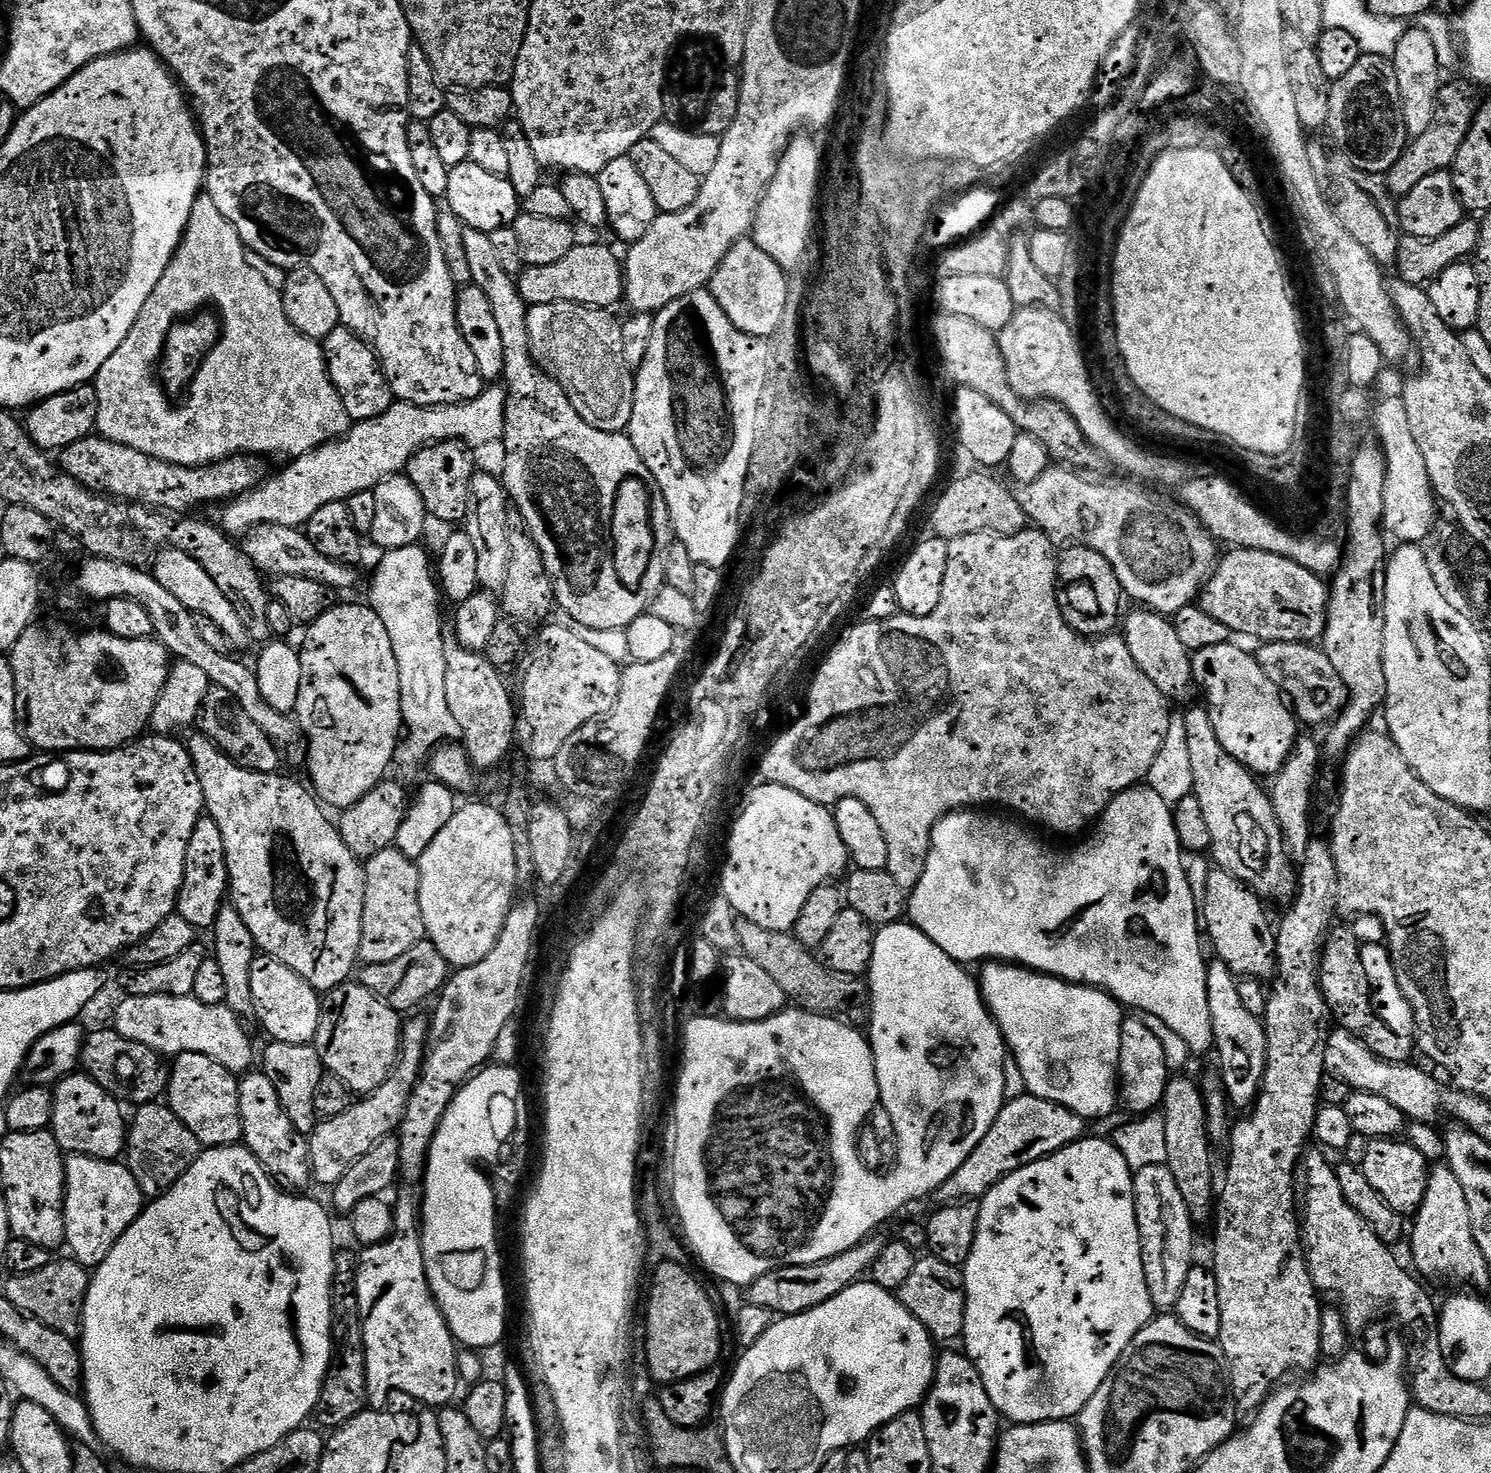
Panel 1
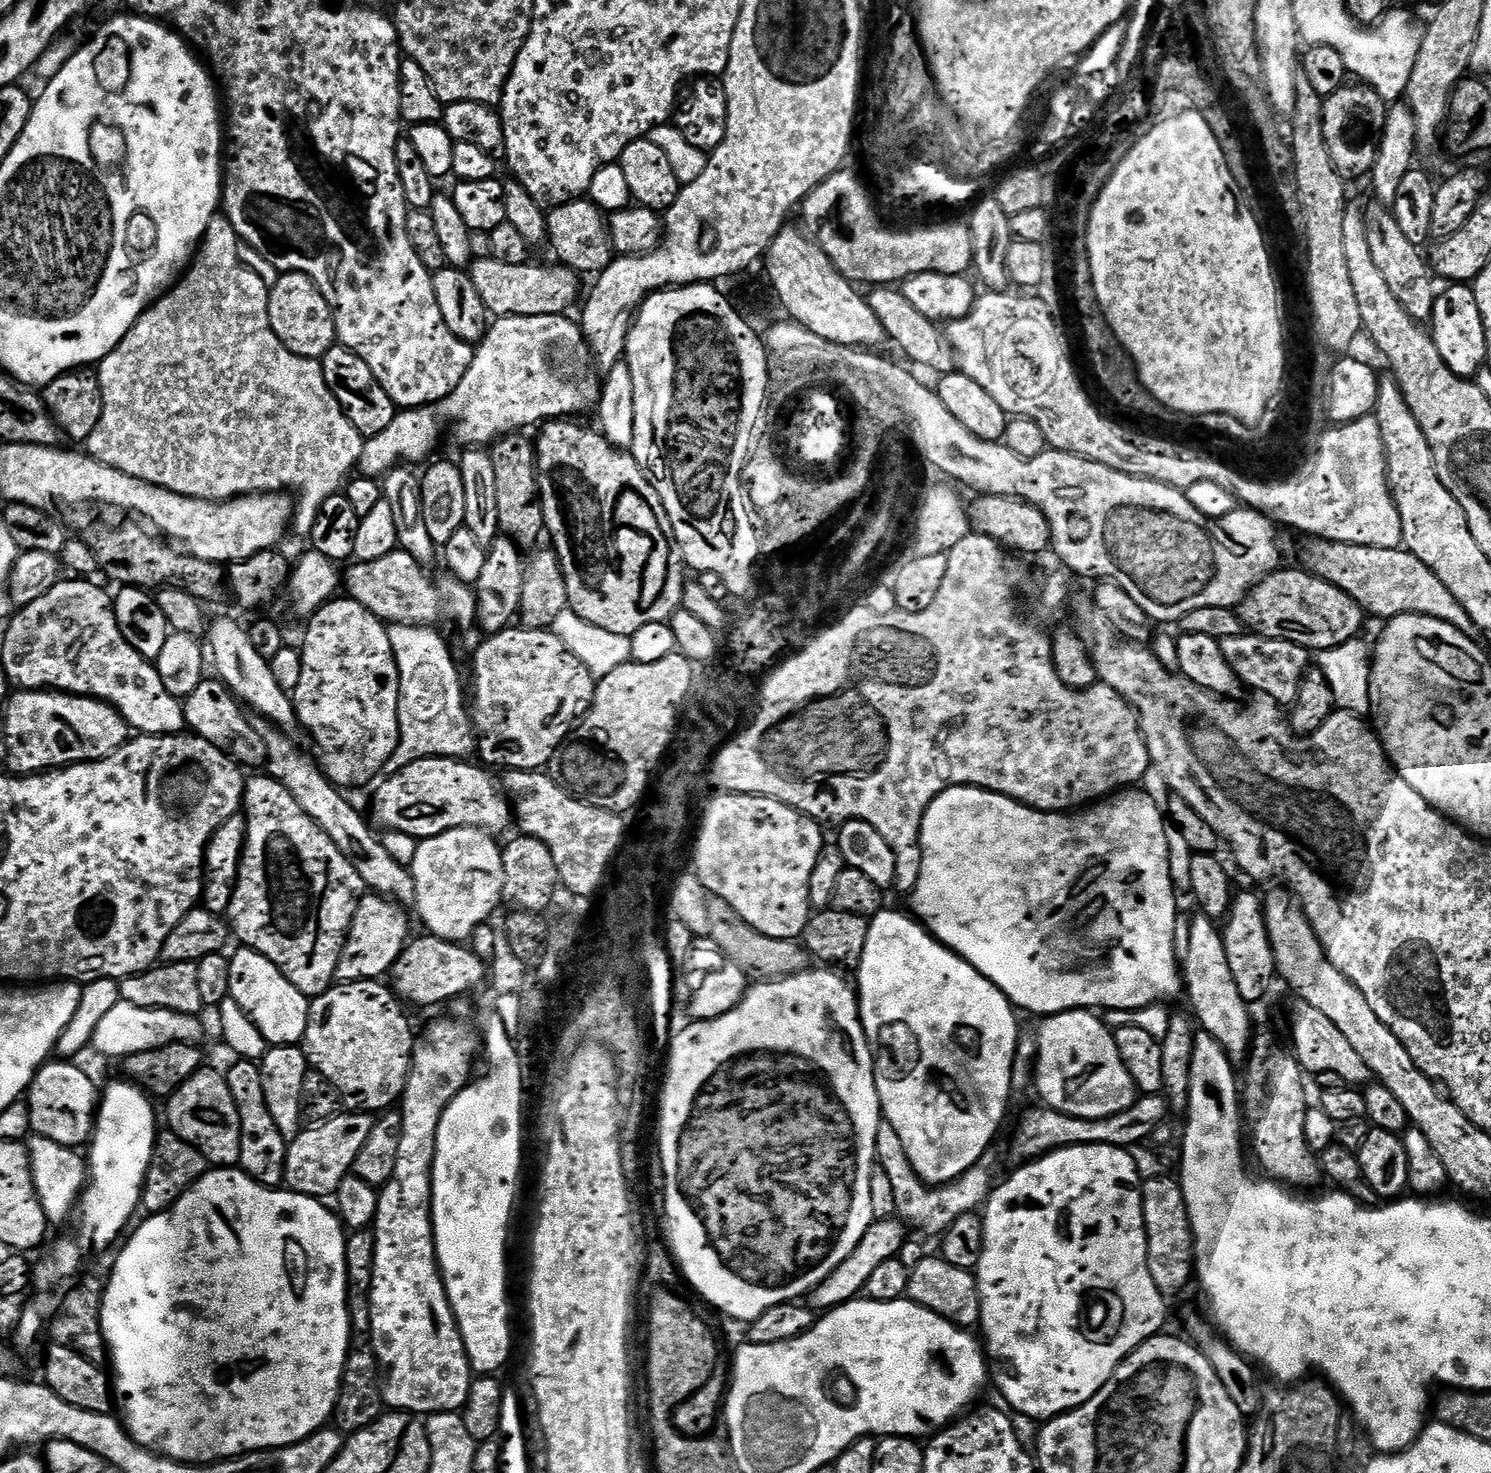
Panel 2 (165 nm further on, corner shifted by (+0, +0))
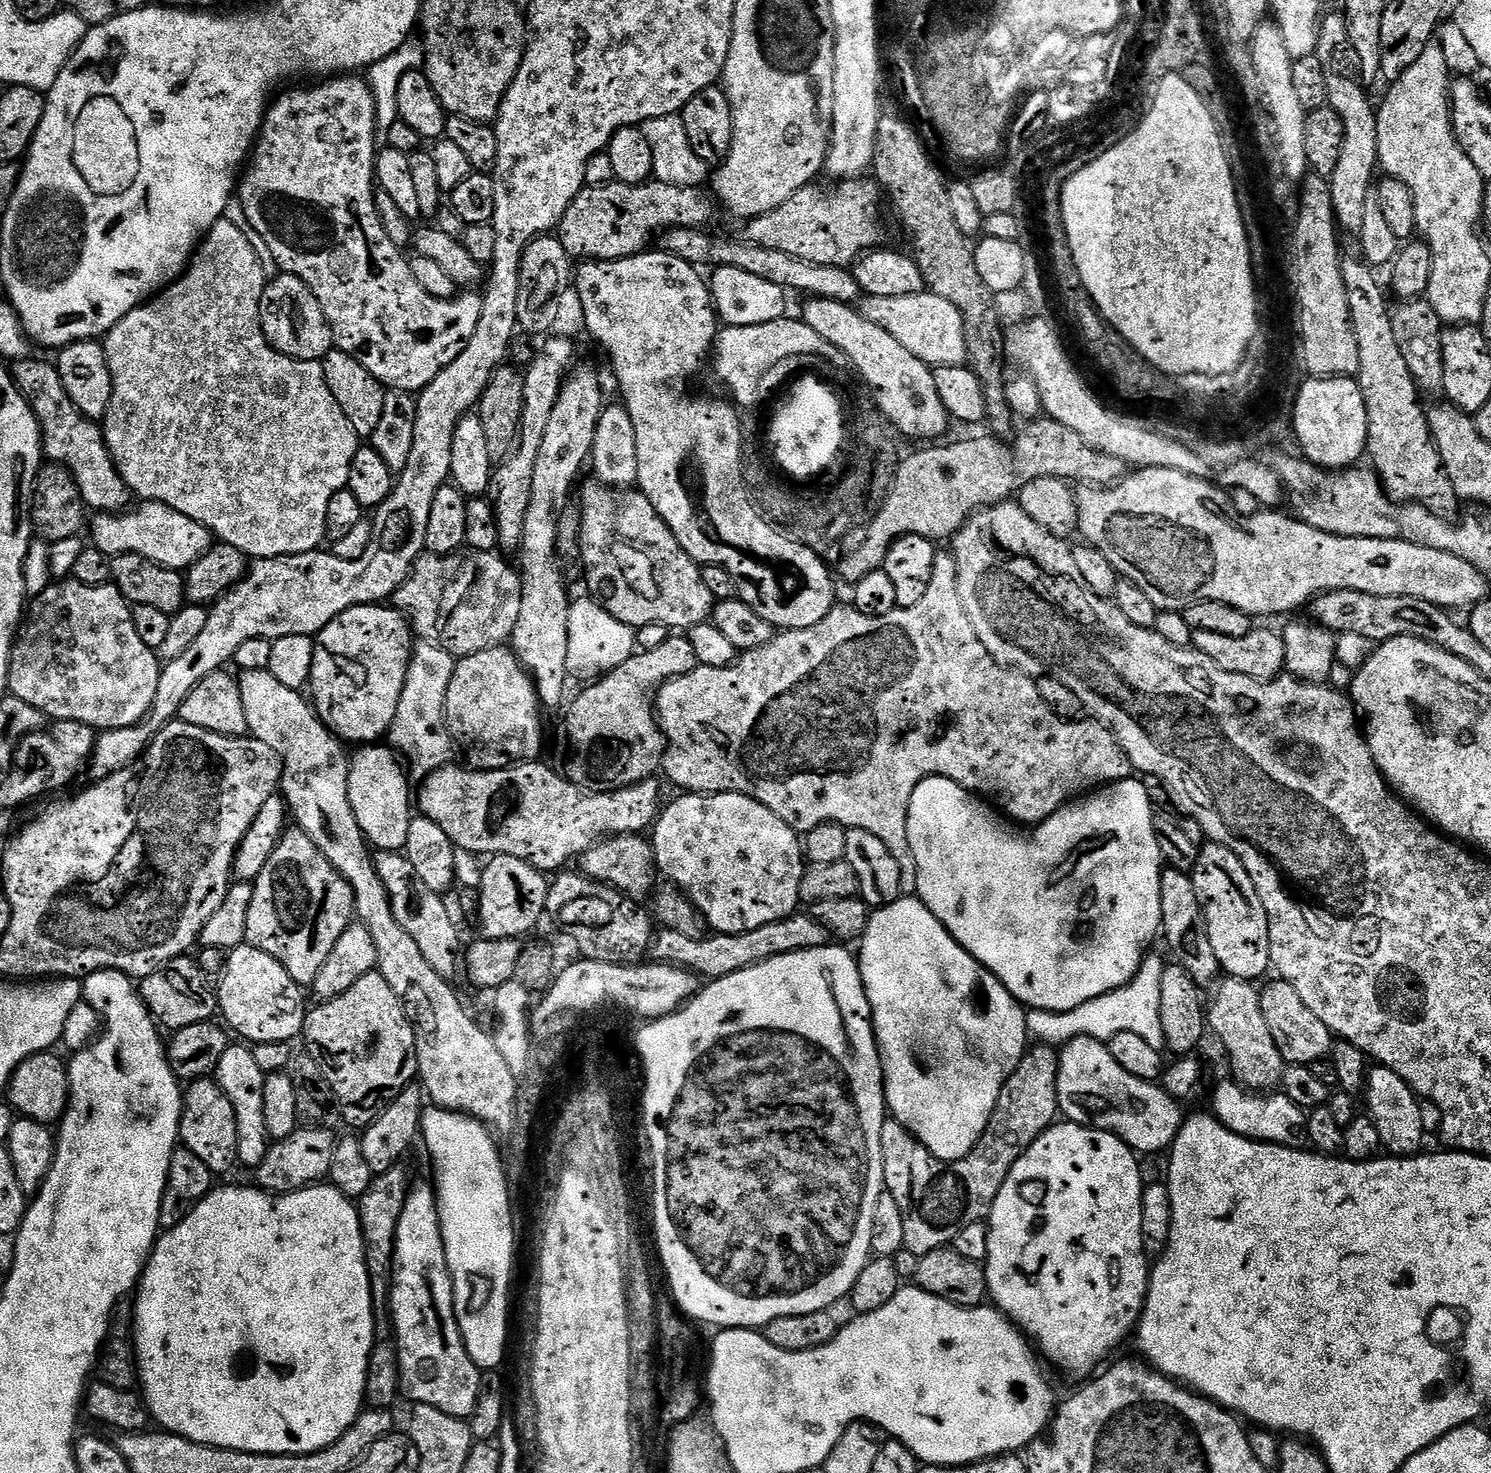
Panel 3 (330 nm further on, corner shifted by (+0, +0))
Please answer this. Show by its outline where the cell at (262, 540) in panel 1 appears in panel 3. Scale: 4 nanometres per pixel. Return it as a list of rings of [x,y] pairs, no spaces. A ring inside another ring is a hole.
[[[461,550],[459,552],[453,552],[451,556],[421,554],[416,560],[416,564],[412,567],[412,573],[406,578],[406,582],[402,582],[402,586],[390,598],[391,603],[397,612],[401,612],[401,614],[408,619],[408,623],[412,625],[413,633],[415,633],[423,643],[438,646],[457,658],[469,656],[470,654],[478,654],[482,650],[490,650],[491,648],[507,645],[509,641],[511,641],[514,625],[518,623],[518,613],[522,610],[522,586],[520,585],[519,571],[517,571],[513,565],[511,568],[503,558],[505,559],[499,551],[474,552],[471,550]]]

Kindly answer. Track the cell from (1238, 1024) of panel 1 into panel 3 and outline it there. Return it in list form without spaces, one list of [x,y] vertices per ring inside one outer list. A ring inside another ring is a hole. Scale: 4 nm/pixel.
[[[1168,866],[1161,871],[1160,885],[1162,886],[1162,932],[1163,935],[1168,935],[1168,948],[1172,951],[1171,959],[1184,967],[1200,989],[1208,990],[1208,987],[1211,989],[1221,979],[1222,973],[1218,958],[1214,954],[1214,946],[1210,942],[1210,934],[1206,930],[1204,908],[1200,905],[1198,894],[1194,894],[1191,875]]]

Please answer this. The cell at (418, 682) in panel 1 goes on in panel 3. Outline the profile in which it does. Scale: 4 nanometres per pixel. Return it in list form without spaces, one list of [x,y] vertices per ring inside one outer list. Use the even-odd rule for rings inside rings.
[[[420,642],[412,649],[412,661],[408,667],[402,698],[398,702],[398,714],[394,714],[394,722],[387,739],[391,747],[410,765],[413,781],[423,781],[424,777],[431,772],[437,772],[453,759],[454,737],[448,731],[444,707],[446,690],[450,690],[450,678],[456,669],[456,661],[457,657],[433,644]]]

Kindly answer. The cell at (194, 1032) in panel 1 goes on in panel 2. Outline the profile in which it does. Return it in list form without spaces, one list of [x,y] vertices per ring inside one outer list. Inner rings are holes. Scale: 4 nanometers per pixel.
[[[120,1000],[114,1006],[110,1006],[110,1011],[104,1015],[102,1022],[98,1022],[92,1035],[91,1047],[97,1048],[104,1056],[127,1058],[134,1054],[142,1054],[146,1050],[170,1046],[176,1040],[183,1044],[200,1044],[204,1036],[200,1019],[199,1015],[191,1016],[174,1010],[130,1006],[130,1002]]]

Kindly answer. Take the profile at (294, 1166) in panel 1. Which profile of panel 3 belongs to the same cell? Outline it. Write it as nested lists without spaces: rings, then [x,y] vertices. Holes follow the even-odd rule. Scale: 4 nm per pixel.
[[[244,1042],[229,1043],[226,1054],[218,1061],[214,1079],[230,1098],[230,1106],[234,1106],[234,1118],[238,1122],[238,1154],[237,1161],[245,1164],[248,1170],[254,1170],[266,1158],[270,1147],[270,1137],[266,1130],[266,1113],[264,1111],[262,1090],[266,1086],[266,1074],[258,1066],[252,1048]]]

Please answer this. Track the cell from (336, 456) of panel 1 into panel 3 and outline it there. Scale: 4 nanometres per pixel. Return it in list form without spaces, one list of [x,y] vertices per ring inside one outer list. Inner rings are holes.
[[[156,500],[137,503],[131,510],[119,514],[101,512],[93,515],[90,532],[91,528],[91,543],[109,558],[138,554],[142,558],[150,558],[150,562],[158,562],[158,566],[177,570],[187,570],[191,564],[198,562],[198,558],[209,552],[214,543],[212,532],[206,530],[206,526],[194,522],[194,518],[186,518],[186,514],[178,514],[178,510],[159,504]]]

